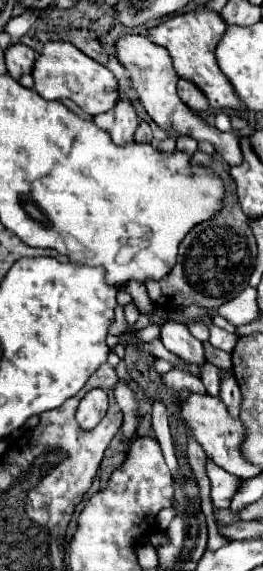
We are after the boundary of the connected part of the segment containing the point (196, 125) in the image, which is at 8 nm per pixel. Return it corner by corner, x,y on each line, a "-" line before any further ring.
123,35
115,41
115,55
117,61
123,65
123,69
129,73
131,85
137,91
139,103
143,109
149,113
149,117
165,129
173,137
191,137
195,141
207,141
215,147
215,151
229,163
229,165
239,165
241,163
241,149
239,149
239,135
237,133
223,133
213,125
207,125
207,121
195,113
191,107
187,107
179,93
177,93
177,81
179,75
175,73
171,65
171,57
165,47
151,43
145,35

